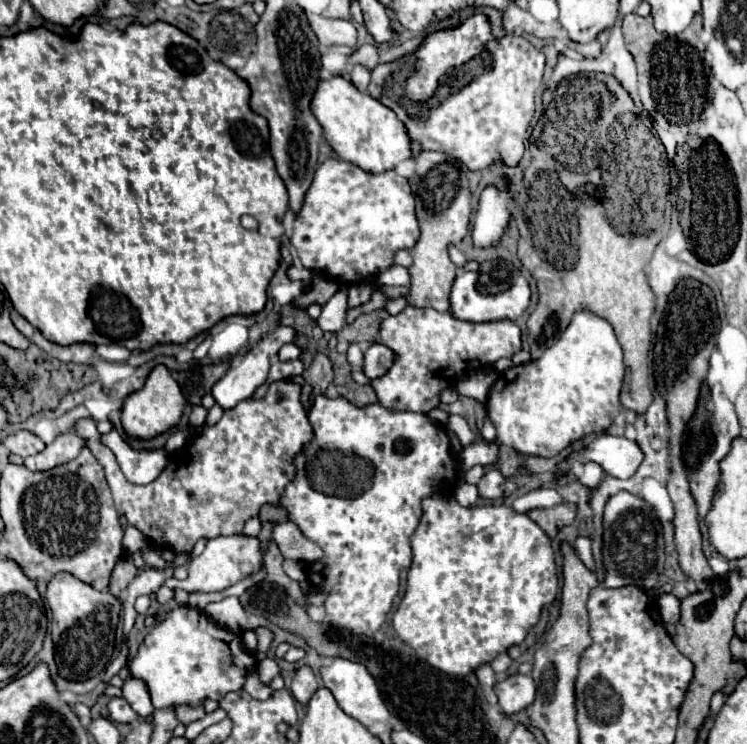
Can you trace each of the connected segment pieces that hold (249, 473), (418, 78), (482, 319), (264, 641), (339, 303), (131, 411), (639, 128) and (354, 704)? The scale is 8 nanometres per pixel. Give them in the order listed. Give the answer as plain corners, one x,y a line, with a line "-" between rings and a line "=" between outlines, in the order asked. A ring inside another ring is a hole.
275,381
269,385
265,397
245,399
235,409
223,413
219,423
215,423
213,427
205,427
205,431
199,437
195,437
195,457
187,457
187,453
183,451
173,455
165,471
149,485
135,485
125,479
115,461
113,451
99,443
101,435
93,419
77,421
75,431
83,439
87,439
87,447
103,465
117,511
123,517
127,517
129,525
143,531
153,545
167,545
175,553
191,553
193,545
201,537
209,539
219,535
237,535
249,517
257,517
261,505
265,503
279,505
281,493
295,473
291,459
301,451
303,443
313,439
313,429
307,421
301,403
301,385
293,381
=
473,15
469,17
467,21
463,21
459,27
455,29
447,29
447,31
437,31
437,33
431,33
425,43
421,45
421,49
415,53
415,55
407,55
407,57
401,57
399,61
395,63
387,63
387,65
379,65
371,71
371,83
369,83
369,93
383,105
387,105
389,109
395,111
395,115
405,123
405,127
409,129
409,137
413,141
419,141
423,149
433,149
433,151
443,151
447,153
449,157
461,161
463,165
467,165
471,171
481,171
485,169
487,165
491,165
495,159
503,159
507,165
517,165
519,159
523,157
523,151
525,151
525,131
527,131
527,125
533,117
533,111
535,111
535,103
533,103
533,93
535,89
539,87
541,79
543,79
543,69
545,69
545,55
535,49
527,39
523,37
501,37
501,39
493,39
491,35
491,25
487,21
485,15
=
485,261
479,271
459,273
451,287
451,315
461,321
487,323
487,321
515,321
529,307
531,289
527,279
507,261
=
189,605
175,607
169,611
167,619
145,637
137,655
129,663
129,671
133,677
147,681
157,709
171,705
201,705
207,697
221,701
225,693
239,691
245,675
253,671
261,659
265,659
273,635
267,629
257,629
257,637
257,653
247,653
241,649
239,635
215,625
203,611
=
341,289
337,291
331,301
323,307
317,323
323,331
341,331
345,325
345,315
347,315
347,291
=
157,365
149,373
145,387
141,391
131,393
125,399
125,405
121,411
121,423
123,423
123,429
129,437
149,441
149,439
169,431
171,427
175,427
183,415
183,407
185,407
185,399
181,395
177,381
171,377
171,373
167,371
165,365
=
605,73
571,75
563,79
557,87
547,89
543,93
541,123
541,135
529,145
531,163
525,169
523,183
519,187
517,207
513,213
519,229
517,257
537,281
539,291
537,307
527,319
527,343
531,347
531,359
539,359
541,353
561,337
563,329
567,329
567,325
571,323
575,311
591,311
609,321
625,353
627,375
619,401
625,409
643,415
653,401
653,393
647,385
647,353
651,345
649,319
655,311
655,293
649,287
645,267
651,261
657,243
667,235
669,229
665,219
667,191
663,187
665,183
659,183
659,179
669,181
669,159
665,147
655,139
649,117
639,113
625,89
-
581,147
591,149
591,157
595,159
585,159
583,163
579,163
579,155
571,157
571,151
575,149
579,153
-
637,181
643,187
655,187
655,197
659,197
659,203
655,203
655,211
649,211
649,205
641,201
641,193
635,191
=
331,657
331,659
323,659
323,665
319,669
319,675
323,679
323,687
327,687
337,705
353,719
357,719
359,723
363,723
365,727
371,727
373,723
387,723
389,721
389,709
385,707
379,687
375,683
375,679
371,677
371,673
367,671
367,667
363,663
355,663
355,661
347,661
343,657

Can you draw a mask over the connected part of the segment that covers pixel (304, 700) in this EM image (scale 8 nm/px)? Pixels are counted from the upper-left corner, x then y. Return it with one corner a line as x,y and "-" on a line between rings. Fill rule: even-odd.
301,667
297,669
295,677
293,677
293,683
291,683
291,693
293,697
301,703
301,705
307,705
309,699
315,695
315,691
319,689
319,681
313,673
311,667

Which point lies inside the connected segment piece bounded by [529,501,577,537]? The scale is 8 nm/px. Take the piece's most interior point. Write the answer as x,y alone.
552,520

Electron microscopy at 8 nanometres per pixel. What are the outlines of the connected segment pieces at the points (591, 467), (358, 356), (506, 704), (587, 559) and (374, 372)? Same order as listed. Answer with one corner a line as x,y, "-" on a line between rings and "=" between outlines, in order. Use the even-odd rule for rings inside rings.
585,463
583,471
579,473
579,483
581,483
583,487
587,487
587,489
595,489
595,485
599,485
601,477
603,477
603,469
601,469
599,465
595,465
595,463
=
351,343
351,345
349,345
347,361
349,361
353,367
361,367
361,365
363,365
363,351
361,351
359,343
=
511,675
505,681
495,685
495,693
499,697
499,707
505,715
519,713
529,707
535,699
535,683
527,675
=
579,537
577,543
575,543
575,547
577,547
577,555
583,561
583,565
589,571
595,571
595,561
593,561
593,553
591,553
591,541
587,537
=
373,343
365,351
363,371
369,379
377,379
383,373
387,373
387,369
393,365
393,361
395,361
395,355
391,353
391,349
387,349
381,343

